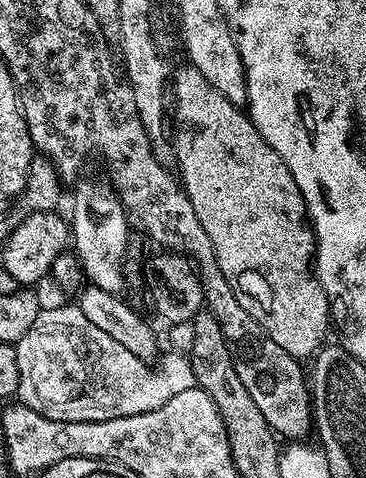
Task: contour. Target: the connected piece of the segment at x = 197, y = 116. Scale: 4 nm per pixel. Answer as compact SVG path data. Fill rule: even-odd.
M184 65L176 75L174 72L173 159L179 162L179 171L183 174L181 183L187 192L189 201L193 205L193 213L197 213L197 221L201 221L201 229L205 229L205 233L209 233L209 241L213 241L213 253L215 254L217 265L221 269L221 273L225 273L225 281L229 281L237 301L241 301L241 309L245 309L245 313L249 313L249 317L256 319L265 329L265 333L269 333L269 337L273 337L273 341L277 341L277 345L281 345L281 349L285 349L285 353L294 355L296 359L303 361L306 360L306 355L307 358L314 356L315 352L324 346L326 339L323 338L327 335L327 322L330 324L333 319L333 304L327 298L327 294L324 293L323 287L319 284L319 280L313 270L315 232L309 222L307 206L301 197L301 189L297 189L297 181L293 181L293 173L289 173L285 161L281 161L278 153L268 145L257 128L251 124L248 112L246 110L238 110L241 109L218 92L195 67Z

